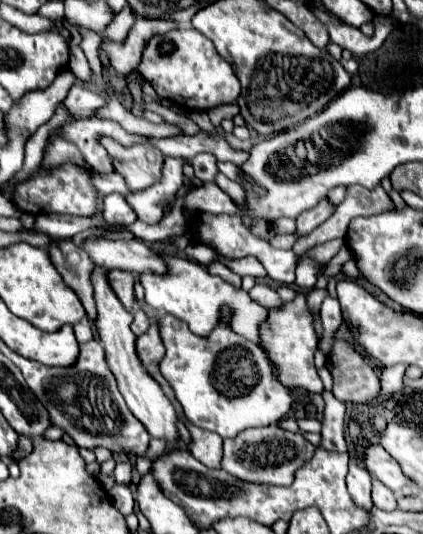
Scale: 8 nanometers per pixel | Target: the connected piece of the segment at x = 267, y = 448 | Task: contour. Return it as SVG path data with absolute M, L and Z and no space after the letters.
M275 424L265 428L249 428L239 432L235 438L223 440L223 462L221 468L247 482L281 484L289 486L295 478L295 470L315 454L315 446L307 442L299 432L285 432Z

